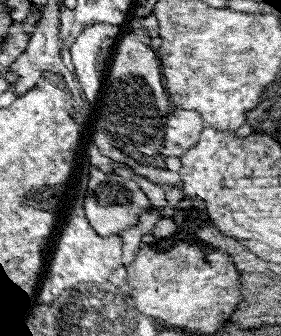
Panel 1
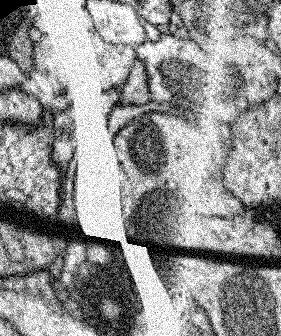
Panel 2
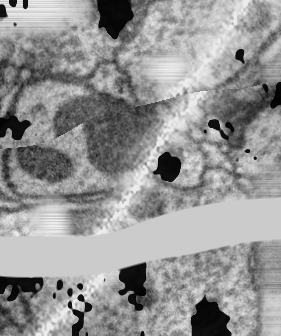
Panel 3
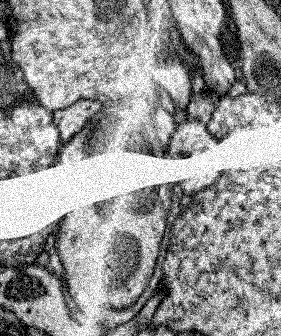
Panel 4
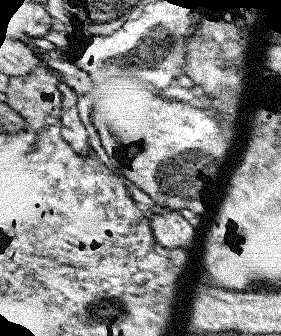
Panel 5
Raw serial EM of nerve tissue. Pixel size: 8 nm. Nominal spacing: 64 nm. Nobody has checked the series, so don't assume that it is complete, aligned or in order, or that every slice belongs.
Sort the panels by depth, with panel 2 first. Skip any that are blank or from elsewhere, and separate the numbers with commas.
2, 5, 4, 3, 1

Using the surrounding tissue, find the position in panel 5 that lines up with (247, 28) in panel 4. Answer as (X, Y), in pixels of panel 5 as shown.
(213, 303)

